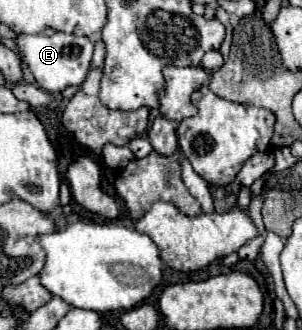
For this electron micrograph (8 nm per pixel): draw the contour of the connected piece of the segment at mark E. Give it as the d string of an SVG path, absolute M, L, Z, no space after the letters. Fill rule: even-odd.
M52 33L52 35L20 35L16 39L24 61L28 63L30 71L36 77L38 87L50 93L60 93L66 87L80 87L86 81L86 75L90 71L92 61L92 49L94 43L88 37L78 35L66 35L66 33ZM72 49L78 49L78 55L70 55Z

